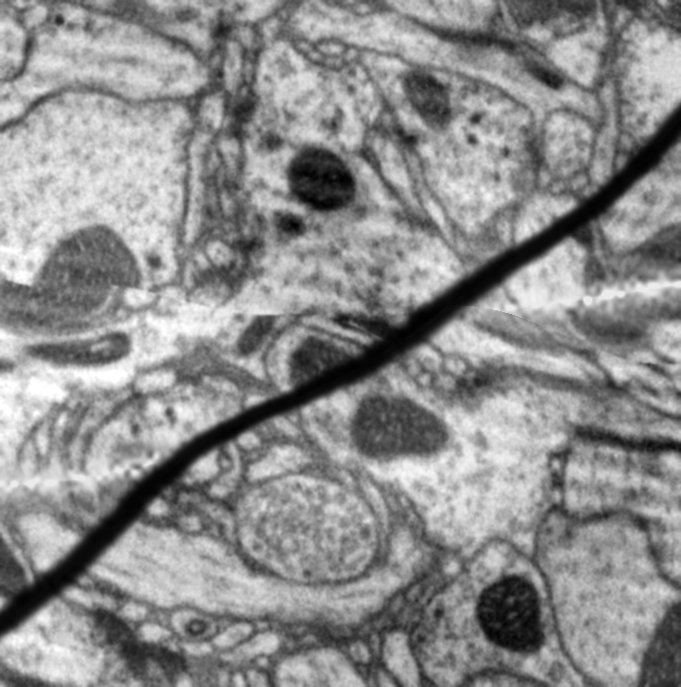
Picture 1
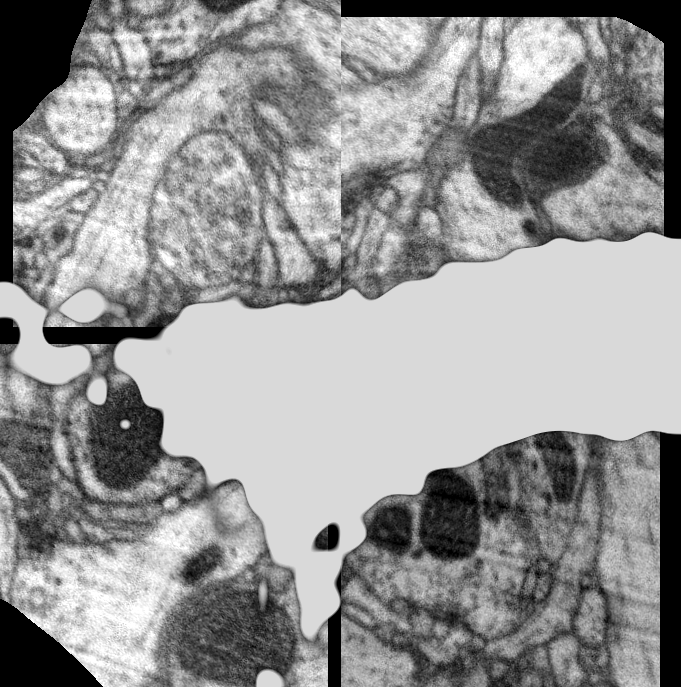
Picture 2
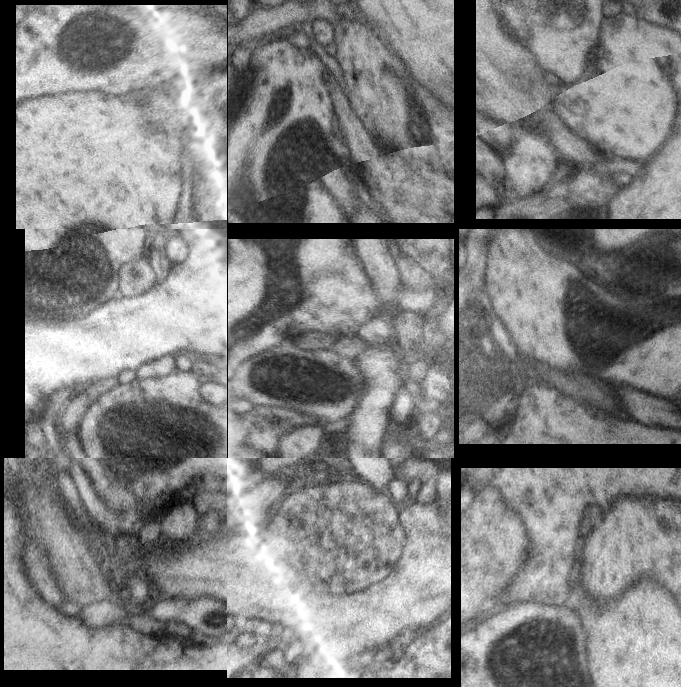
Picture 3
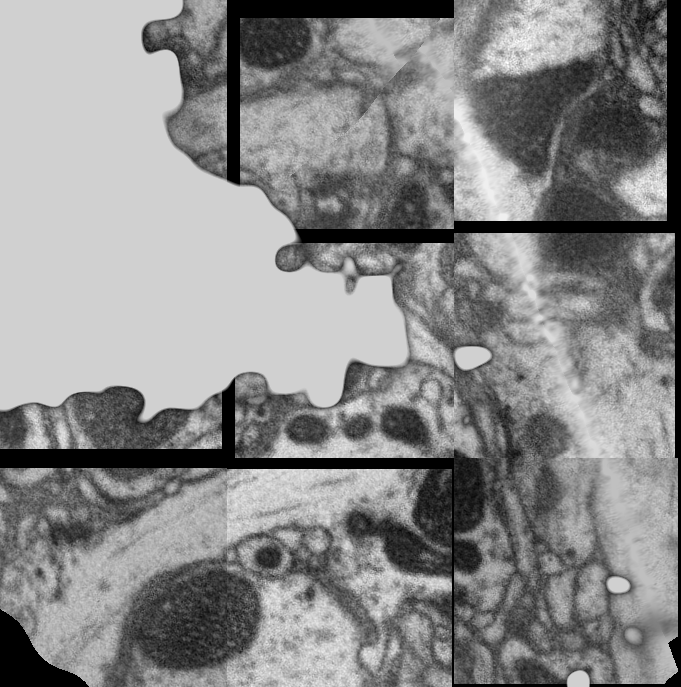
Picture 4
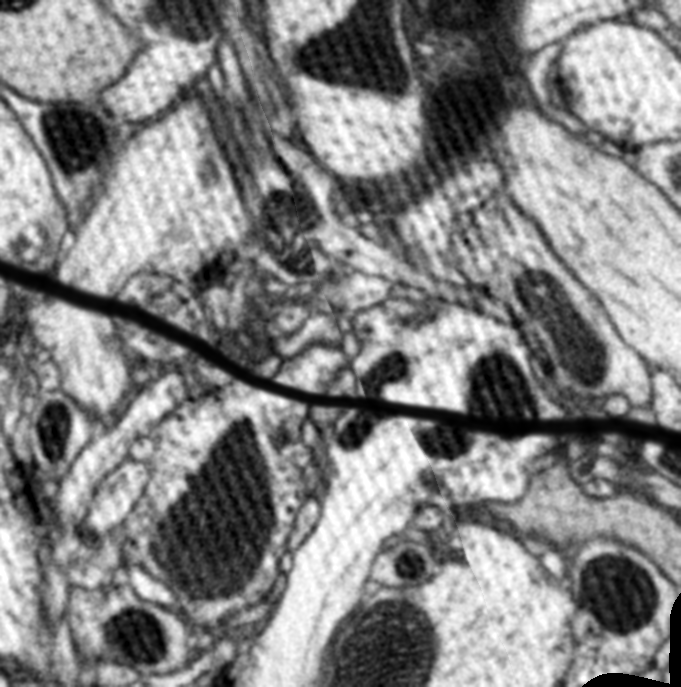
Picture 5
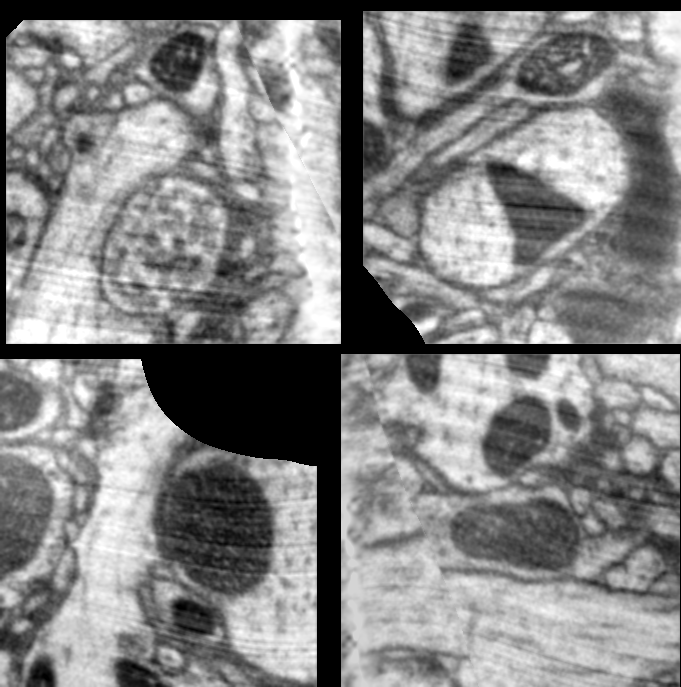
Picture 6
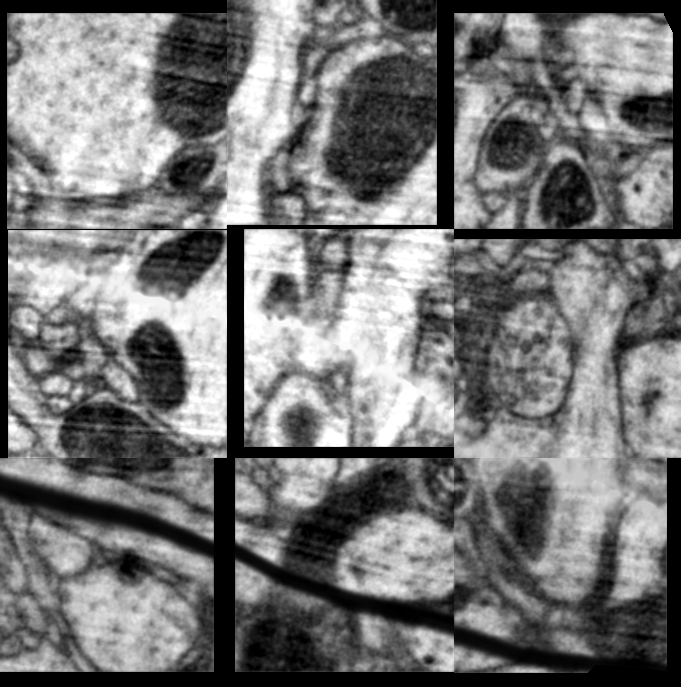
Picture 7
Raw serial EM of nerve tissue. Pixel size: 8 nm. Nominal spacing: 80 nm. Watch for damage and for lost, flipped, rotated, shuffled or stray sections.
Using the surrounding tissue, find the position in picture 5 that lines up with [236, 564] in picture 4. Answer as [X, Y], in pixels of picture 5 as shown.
[387, 588]

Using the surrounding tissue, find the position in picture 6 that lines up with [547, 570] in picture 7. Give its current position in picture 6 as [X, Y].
[425, 110]

